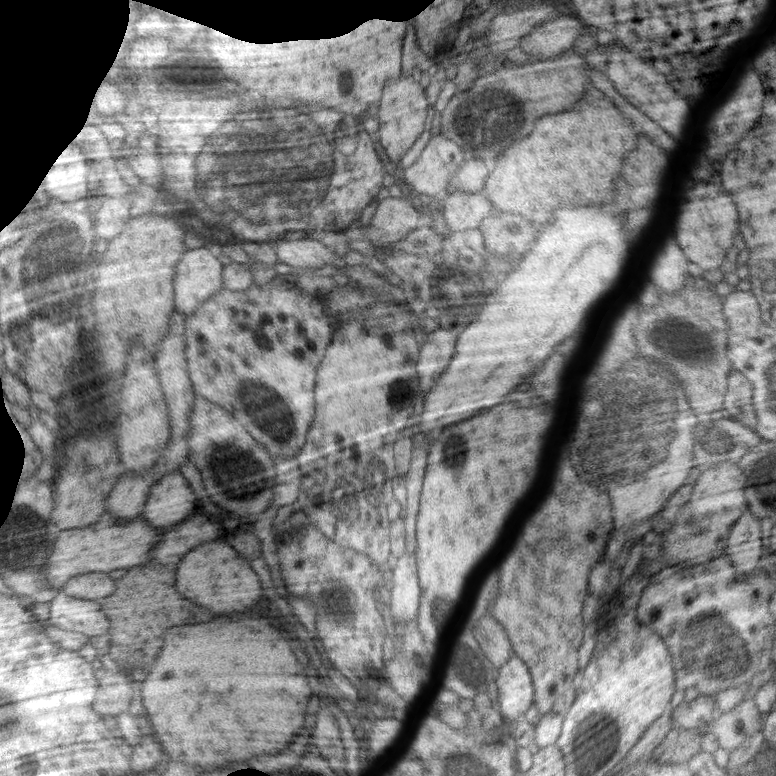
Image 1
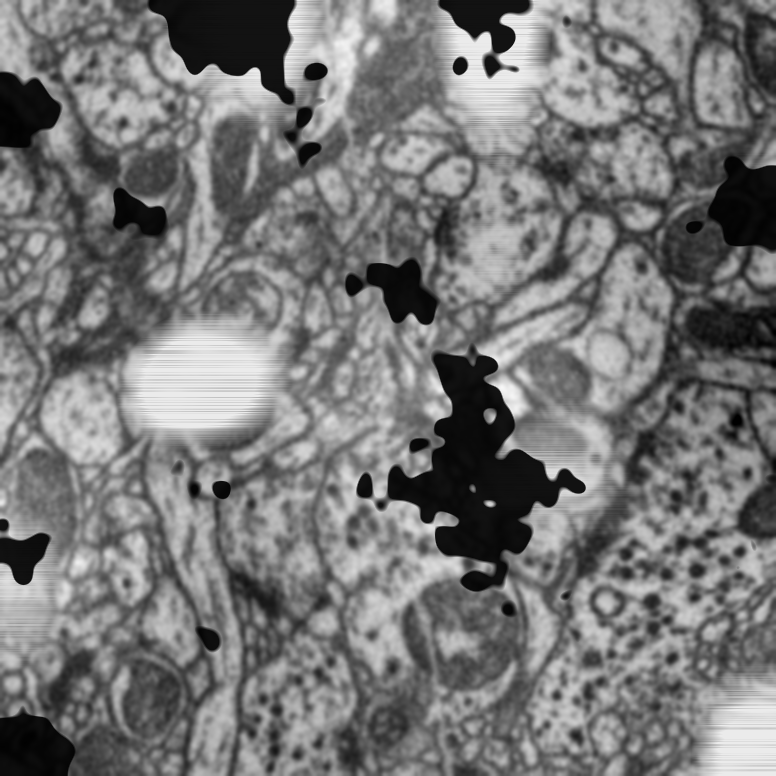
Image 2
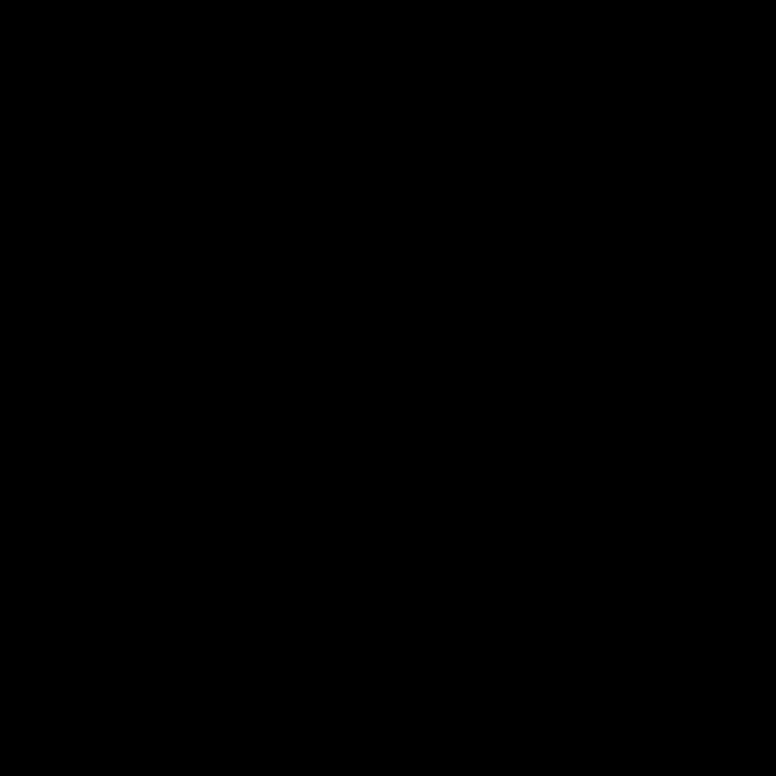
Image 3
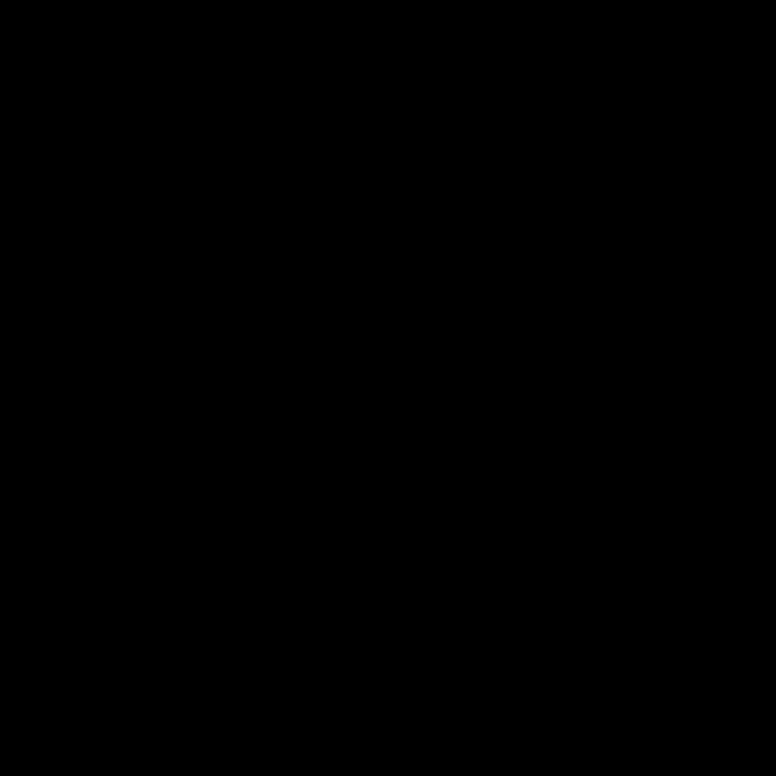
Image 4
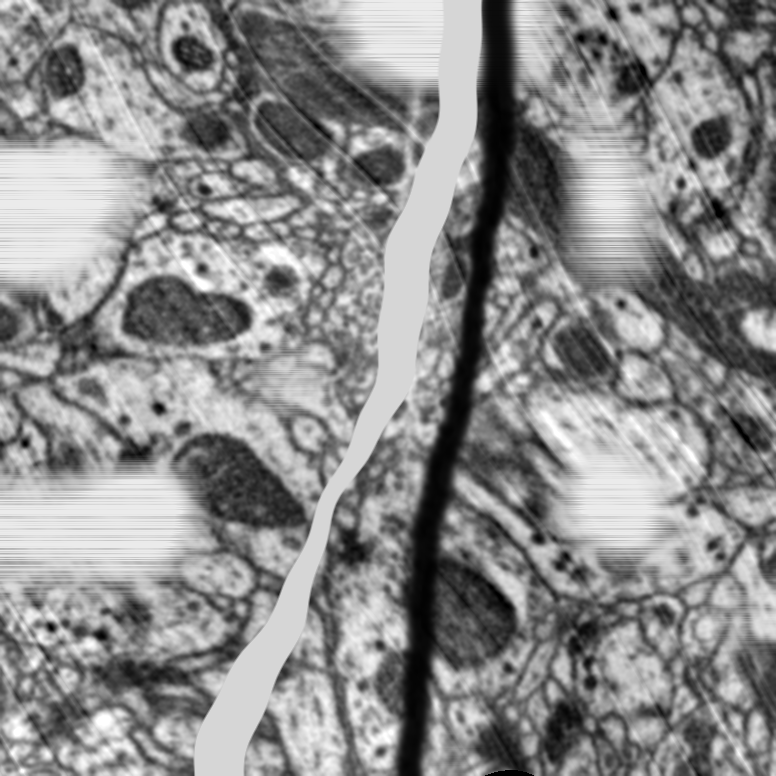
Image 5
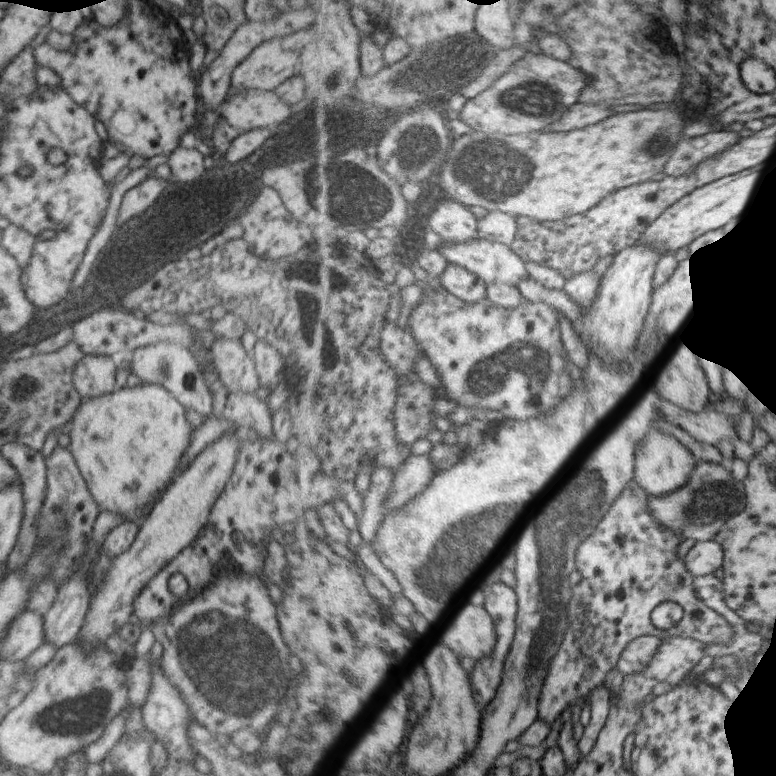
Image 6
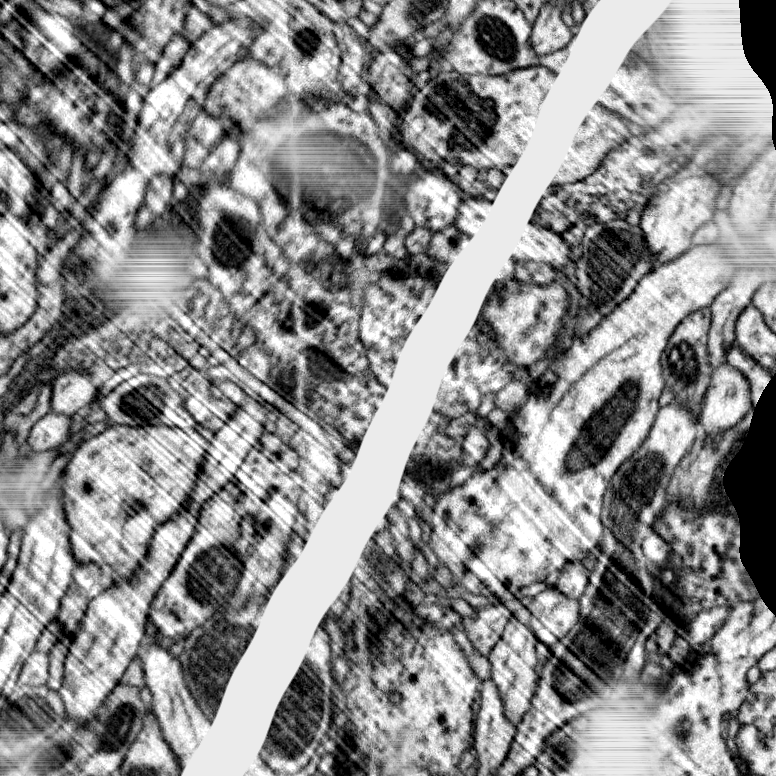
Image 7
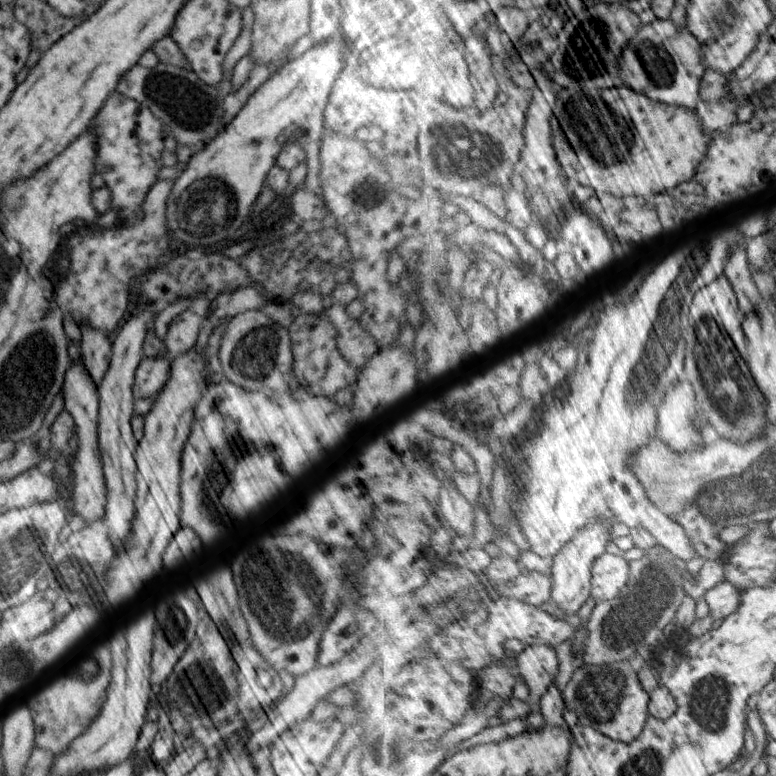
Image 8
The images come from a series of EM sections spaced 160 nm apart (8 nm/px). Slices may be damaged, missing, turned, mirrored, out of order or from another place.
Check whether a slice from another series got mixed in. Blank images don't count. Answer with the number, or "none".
1

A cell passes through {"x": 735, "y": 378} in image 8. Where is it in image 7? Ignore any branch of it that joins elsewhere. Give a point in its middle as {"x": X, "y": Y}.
{"x": 685, "y": 362}

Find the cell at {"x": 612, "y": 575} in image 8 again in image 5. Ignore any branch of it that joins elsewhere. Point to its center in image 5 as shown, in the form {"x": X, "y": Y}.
{"x": 223, "y": 575}

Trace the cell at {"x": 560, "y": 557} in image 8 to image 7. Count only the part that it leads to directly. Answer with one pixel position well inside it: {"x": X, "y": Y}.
{"x": 514, "y": 664}

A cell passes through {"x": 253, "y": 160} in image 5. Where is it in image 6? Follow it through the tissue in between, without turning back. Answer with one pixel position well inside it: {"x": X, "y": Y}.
{"x": 453, "y": 221}

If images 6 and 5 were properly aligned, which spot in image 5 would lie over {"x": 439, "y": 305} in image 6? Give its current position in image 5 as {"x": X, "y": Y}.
{"x": 276, "y": 256}

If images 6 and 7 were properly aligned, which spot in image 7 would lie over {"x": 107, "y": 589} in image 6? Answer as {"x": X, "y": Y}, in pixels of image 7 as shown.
{"x": 95, "y": 621}

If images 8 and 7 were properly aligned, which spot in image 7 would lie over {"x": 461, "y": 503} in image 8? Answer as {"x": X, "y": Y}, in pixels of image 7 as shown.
{"x": 420, "y": 569}

